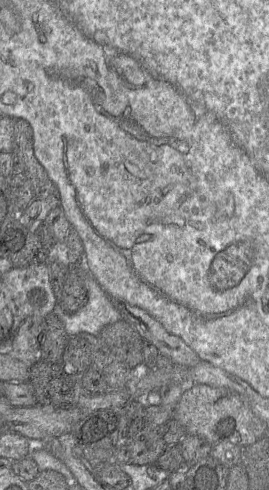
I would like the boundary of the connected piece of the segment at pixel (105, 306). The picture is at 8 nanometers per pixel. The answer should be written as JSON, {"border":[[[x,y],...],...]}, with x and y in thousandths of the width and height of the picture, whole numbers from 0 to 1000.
{"border":[[[335,557],[316,559],[312,578],[323,590],[323,616],[305,629],[257,641],[212,618],[193,637],[230,655],[257,688],[297,680],[368,686],[394,663],[454,651],[409,604]]]}

